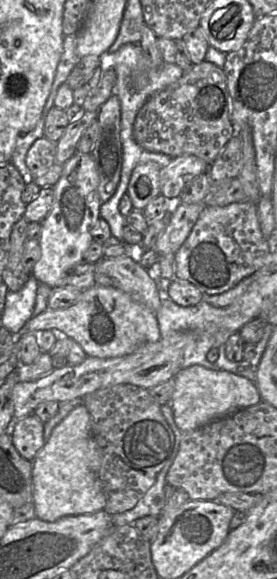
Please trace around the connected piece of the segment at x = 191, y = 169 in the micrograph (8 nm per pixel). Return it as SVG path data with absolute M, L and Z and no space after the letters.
M182 155L160 170L161 194L166 198L180 197L187 183L205 173L209 164L194 155Z

